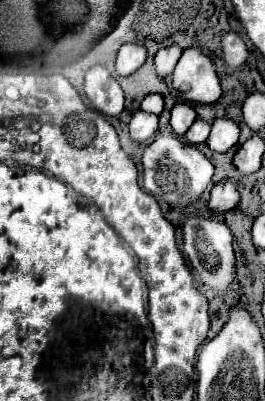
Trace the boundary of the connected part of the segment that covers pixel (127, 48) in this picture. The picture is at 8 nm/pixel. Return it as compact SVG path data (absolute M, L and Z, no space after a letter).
M125 43L121 45L117 53L117 73L119 75L131 75L135 73L147 59L147 49L137 43Z

